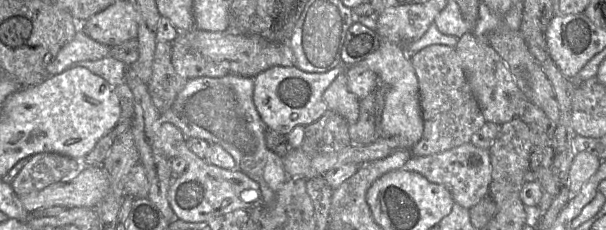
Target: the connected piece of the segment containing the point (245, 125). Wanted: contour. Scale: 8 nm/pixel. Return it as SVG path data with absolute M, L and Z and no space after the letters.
M232 73L219 78L189 79L173 105L161 114L161 122L174 124L187 139L200 138L221 145L233 156L237 169L259 184L266 207L272 206L275 193L291 177L283 168L282 158L266 146L266 126L254 105L253 88L252 77Z

